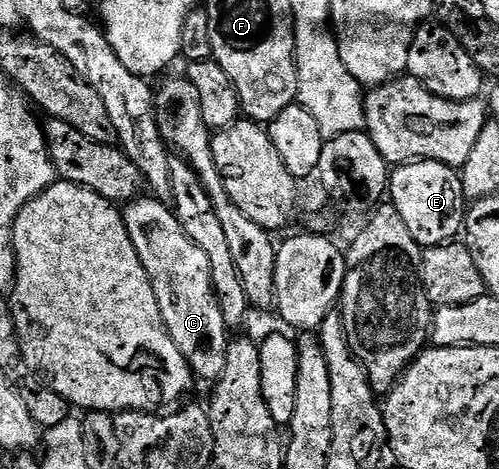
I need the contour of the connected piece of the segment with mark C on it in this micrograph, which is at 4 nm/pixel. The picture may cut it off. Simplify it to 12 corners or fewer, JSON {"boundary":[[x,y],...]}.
{"boundary":[[157,196],[121,207],[160,316],[213,384],[232,334],[212,267]]}

